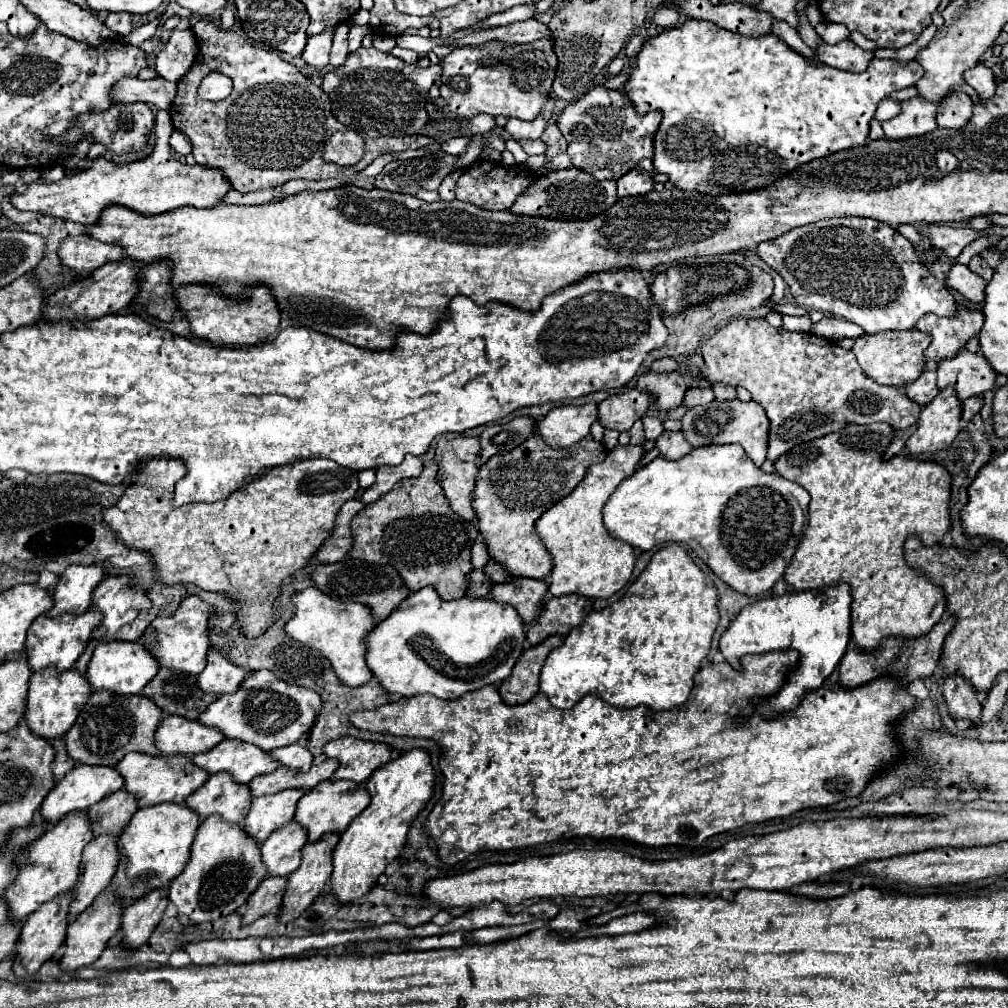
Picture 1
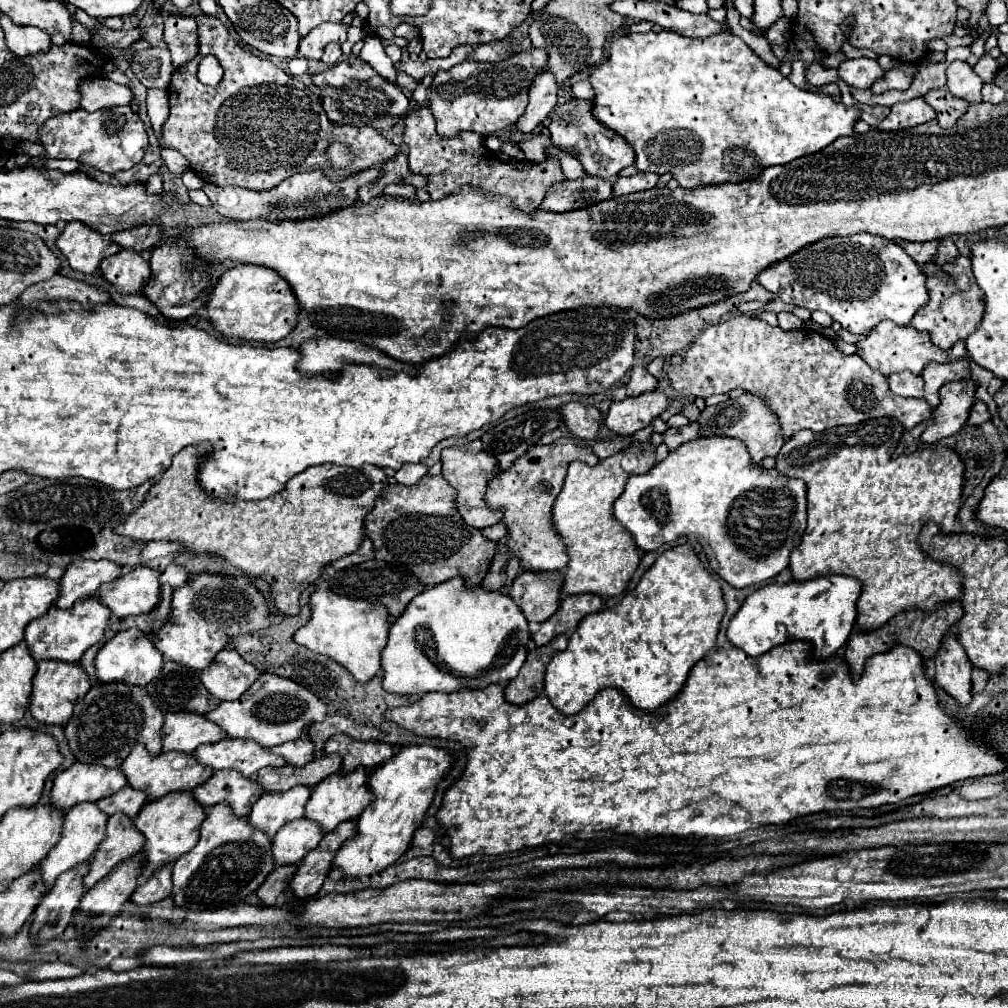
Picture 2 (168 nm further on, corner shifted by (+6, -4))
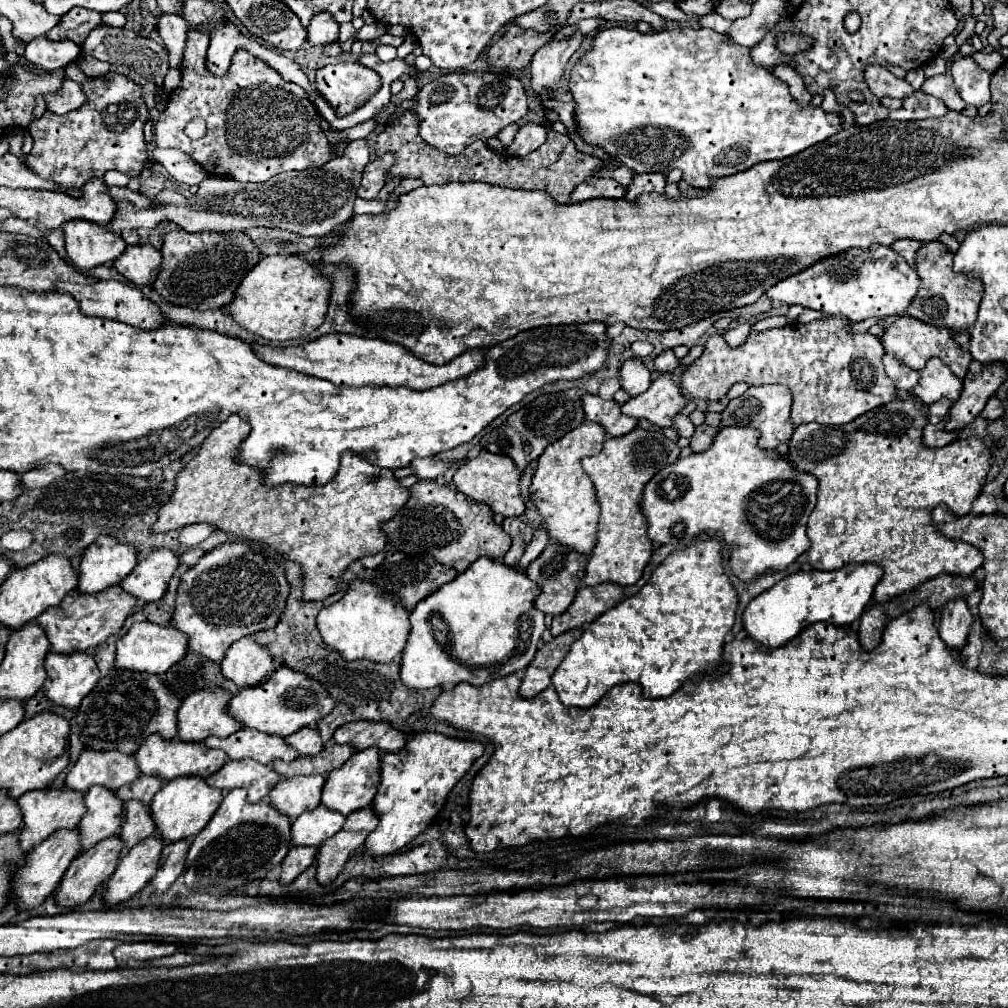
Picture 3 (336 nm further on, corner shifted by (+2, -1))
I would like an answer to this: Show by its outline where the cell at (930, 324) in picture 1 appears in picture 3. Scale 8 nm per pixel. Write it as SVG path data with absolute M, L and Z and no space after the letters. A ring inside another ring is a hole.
M928 242L920 246L920 250L916 252L916 274L920 278L920 288L914 300L910 302L906 314L932 326L968 330L976 320L976 312L978 312L984 288L982 288L982 282L956 274L952 270L952 256L954 254L948 252L942 242Z

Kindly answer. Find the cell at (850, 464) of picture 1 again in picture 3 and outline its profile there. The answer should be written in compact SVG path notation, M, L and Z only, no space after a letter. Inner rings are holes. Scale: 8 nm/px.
M894 398L856 420L842 426L822 426L816 422L802 424L794 430L788 446L788 460L794 468L814 474L820 480L818 504L808 520L808 538L812 542L808 562L816 570L836 570L850 562L874 562L884 568L884 576L874 590L876 602L886 602L902 592L916 588L918 584L938 574L970 576L982 566L984 556L976 546L946 538L932 526L932 510L938 504L948 504L954 514L970 512L972 502L980 496L990 470L990 450L978 436L954 440L942 448L926 448L922 444L922 432L928 424L928 406L916 400Z

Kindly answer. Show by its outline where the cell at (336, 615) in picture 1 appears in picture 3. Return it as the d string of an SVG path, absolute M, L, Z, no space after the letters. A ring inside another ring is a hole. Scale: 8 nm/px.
M354 580L344 598L332 606L326 606L318 614L318 630L322 640L346 660L374 660L374 662L392 662L396 660L410 634L410 612L402 606L400 598L390 598L382 592L380 586L364 580Z

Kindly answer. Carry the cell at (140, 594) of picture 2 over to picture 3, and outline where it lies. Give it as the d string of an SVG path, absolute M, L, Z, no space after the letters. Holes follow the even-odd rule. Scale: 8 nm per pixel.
M152 550L136 564L130 576L126 576L122 588L142 602L156 602L164 596L164 590L168 590L168 582L178 566L180 558L172 550Z

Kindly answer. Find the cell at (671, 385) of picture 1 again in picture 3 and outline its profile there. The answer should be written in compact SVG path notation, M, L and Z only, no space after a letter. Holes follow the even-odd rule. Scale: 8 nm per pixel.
M630 358L620 366L618 380L620 380L620 388L624 388L630 396L638 396L646 392L652 382L648 368L638 358Z

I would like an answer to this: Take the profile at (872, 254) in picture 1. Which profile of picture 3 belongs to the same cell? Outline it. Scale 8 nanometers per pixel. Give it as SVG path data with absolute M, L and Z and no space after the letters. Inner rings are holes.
M872 244L868 250L852 248L838 256L820 260L818 264L806 268L806 272L774 284L766 296L788 306L798 304L824 314L842 314L850 322L862 322L872 316L902 316L910 306L910 300L916 296L918 286L918 274L898 252L888 246Z

